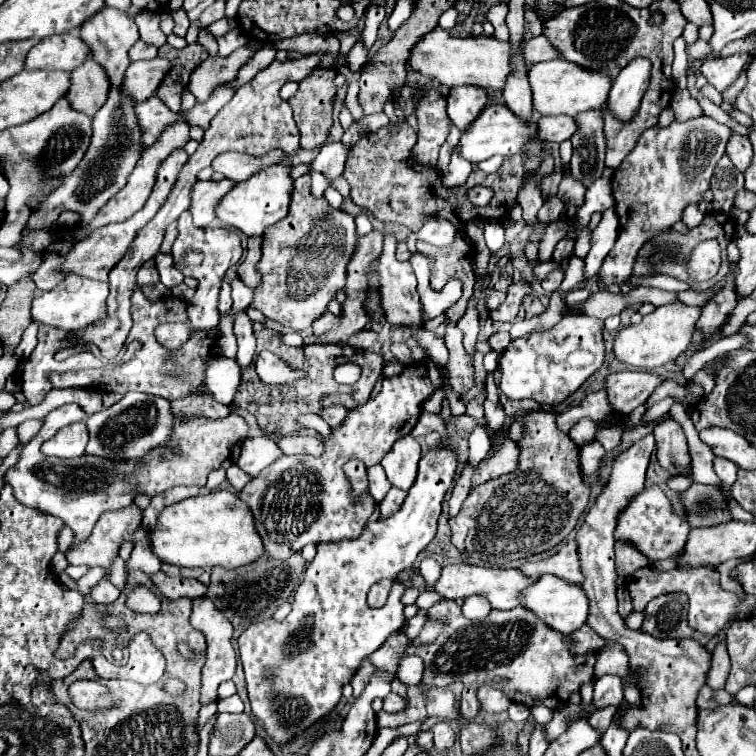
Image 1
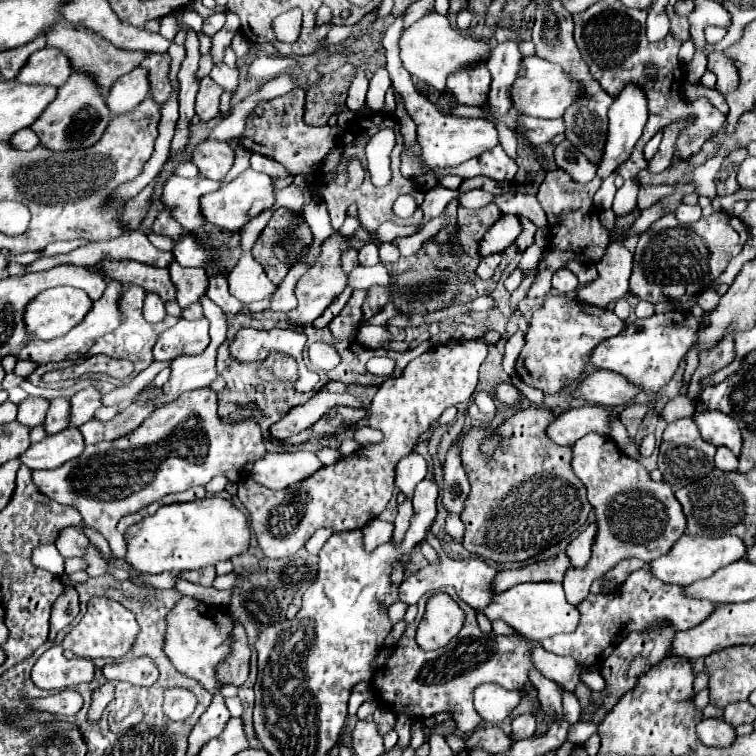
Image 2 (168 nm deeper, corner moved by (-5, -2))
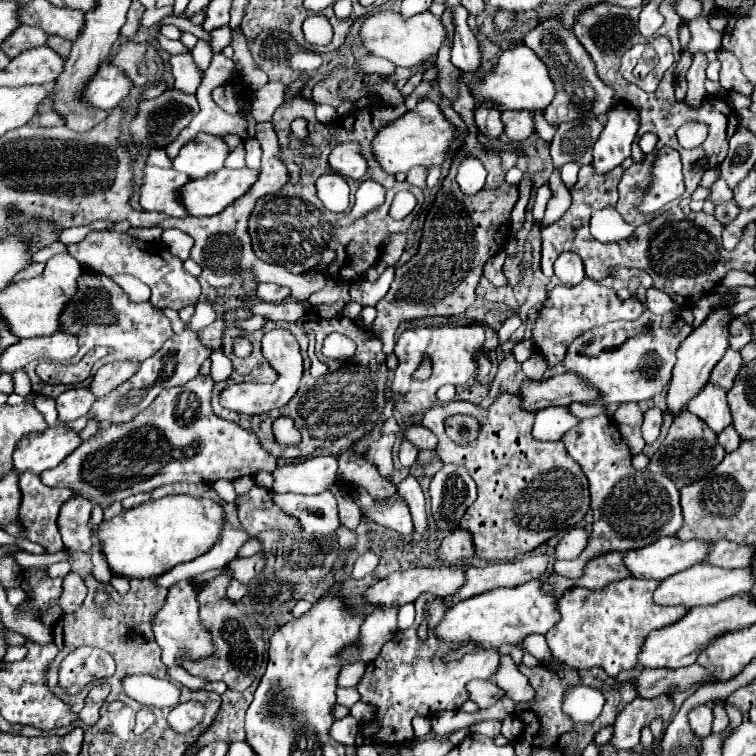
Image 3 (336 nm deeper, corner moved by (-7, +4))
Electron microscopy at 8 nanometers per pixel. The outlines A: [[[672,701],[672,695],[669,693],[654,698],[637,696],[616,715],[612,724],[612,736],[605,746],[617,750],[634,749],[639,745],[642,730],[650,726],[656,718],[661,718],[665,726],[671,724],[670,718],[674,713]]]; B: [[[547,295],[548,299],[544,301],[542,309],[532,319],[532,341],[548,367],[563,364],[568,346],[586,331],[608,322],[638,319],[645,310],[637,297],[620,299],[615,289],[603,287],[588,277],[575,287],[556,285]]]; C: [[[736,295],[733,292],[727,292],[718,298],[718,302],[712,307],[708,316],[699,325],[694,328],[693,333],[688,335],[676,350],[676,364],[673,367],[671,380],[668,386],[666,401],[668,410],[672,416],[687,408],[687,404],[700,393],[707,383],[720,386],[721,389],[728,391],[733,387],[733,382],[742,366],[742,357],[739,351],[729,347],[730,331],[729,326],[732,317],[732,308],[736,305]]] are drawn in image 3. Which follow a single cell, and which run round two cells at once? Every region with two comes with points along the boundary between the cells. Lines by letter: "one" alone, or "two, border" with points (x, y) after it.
A: one
B: one
C: two, border (728, 346), (710, 372), (707, 378), (708, 382)

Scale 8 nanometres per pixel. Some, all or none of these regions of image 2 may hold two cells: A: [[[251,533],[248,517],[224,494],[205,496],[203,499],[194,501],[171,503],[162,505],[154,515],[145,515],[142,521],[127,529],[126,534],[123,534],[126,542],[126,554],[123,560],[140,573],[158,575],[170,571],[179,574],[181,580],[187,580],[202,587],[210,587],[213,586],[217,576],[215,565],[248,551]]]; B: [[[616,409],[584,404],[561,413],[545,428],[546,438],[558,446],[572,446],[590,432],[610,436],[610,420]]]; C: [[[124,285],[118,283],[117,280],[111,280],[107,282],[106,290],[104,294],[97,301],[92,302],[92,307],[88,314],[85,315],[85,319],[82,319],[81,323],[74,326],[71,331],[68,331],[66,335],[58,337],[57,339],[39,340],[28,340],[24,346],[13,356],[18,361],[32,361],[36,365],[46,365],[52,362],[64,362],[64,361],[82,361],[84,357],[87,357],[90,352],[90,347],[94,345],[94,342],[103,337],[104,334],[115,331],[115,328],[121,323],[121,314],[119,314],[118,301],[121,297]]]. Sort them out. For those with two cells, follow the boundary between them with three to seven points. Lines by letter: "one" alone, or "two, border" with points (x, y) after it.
A: two, border (214, 566), (207, 565), (197, 569), (185, 570), (179, 574)
B: one
C: one

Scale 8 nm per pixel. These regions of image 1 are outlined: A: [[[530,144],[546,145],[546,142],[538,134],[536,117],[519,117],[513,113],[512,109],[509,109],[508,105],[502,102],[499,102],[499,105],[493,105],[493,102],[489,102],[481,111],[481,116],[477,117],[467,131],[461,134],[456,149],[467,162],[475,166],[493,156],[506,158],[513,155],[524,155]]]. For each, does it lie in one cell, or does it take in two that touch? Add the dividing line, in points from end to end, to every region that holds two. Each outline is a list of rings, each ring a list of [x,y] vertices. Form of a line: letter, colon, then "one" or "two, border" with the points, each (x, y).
A: one

